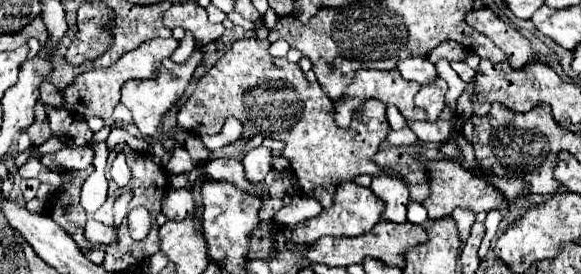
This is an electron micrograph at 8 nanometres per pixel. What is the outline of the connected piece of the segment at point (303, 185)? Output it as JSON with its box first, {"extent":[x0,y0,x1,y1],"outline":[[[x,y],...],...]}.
{"extent":[178,39,388,207],"outline":[[[240,39],[236,41],[224,55],[218,59],[218,63],[198,81],[194,93],[188,97],[186,105],[178,111],[178,125],[186,131],[192,131],[196,135],[214,135],[222,131],[222,125],[228,117],[236,117],[244,129],[240,139],[248,139],[252,135],[282,139],[282,157],[290,161],[290,167],[294,171],[294,177],[298,179],[298,187],[308,197],[314,197],[322,207],[330,207],[334,201],[334,191],[340,181],[352,181],[356,175],[368,173],[368,175],[380,175],[382,169],[372,161],[376,155],[380,143],[388,135],[388,121],[386,121],[386,105],[382,101],[366,101],[360,107],[360,113],[352,119],[352,125],[348,131],[342,131],[334,125],[332,119],[332,101],[328,99],[328,93],[320,89],[318,81],[310,83],[306,81],[304,73],[296,63],[288,63],[288,59],[274,59],[268,53],[270,41],[260,39]]]}

